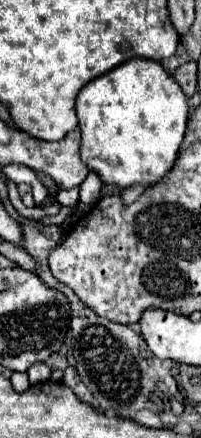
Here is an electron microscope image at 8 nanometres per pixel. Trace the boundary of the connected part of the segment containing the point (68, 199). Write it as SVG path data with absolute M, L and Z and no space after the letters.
M72 188L72 190L58 190L56 200L58 200L62 206L76 206L76 202L78 202L78 188Z

